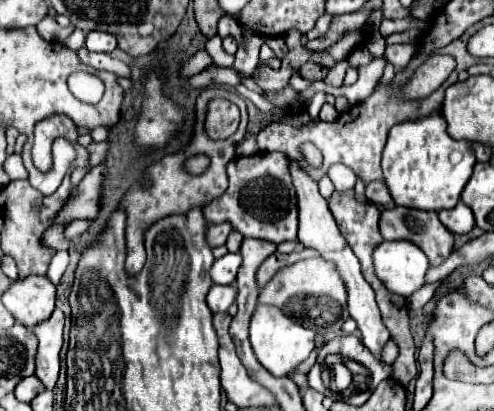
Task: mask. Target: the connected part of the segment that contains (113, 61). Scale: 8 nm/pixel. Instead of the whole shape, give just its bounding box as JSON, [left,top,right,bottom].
[78,47,131,78]

